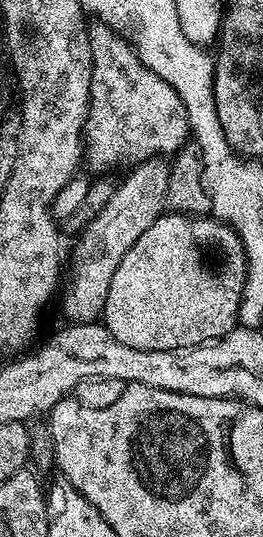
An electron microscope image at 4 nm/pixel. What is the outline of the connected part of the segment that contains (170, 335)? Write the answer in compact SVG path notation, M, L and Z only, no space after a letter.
M164 212L157 221L149 224L149 228L145 228L145 232L141 232L137 244L133 244L133 248L129 248L129 252L125 252L125 260L121 260L121 264L117 264L117 272L113 272L113 281L109 284L109 296L105 296L101 322L113 337L121 340L121 344L129 344L129 348L188 350L191 346L201 346L204 342L216 342L217 339L224 338L229 331L239 326L239 305L243 299L243 280L246 277L247 260L243 253L243 245L239 243L239 238L229 226L220 222L218 218L210 216Z

